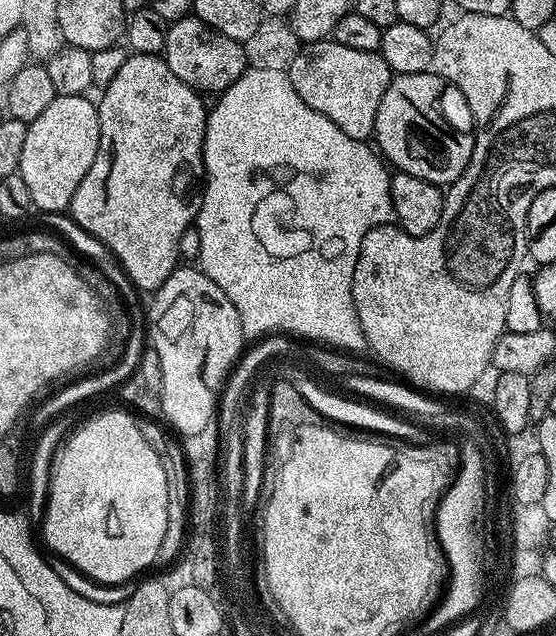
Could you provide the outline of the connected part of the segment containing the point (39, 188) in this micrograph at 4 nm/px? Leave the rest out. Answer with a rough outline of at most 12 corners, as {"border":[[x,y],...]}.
{"border":[[58,95],[27,127],[32,206],[70,210],[99,150],[99,110]]}

